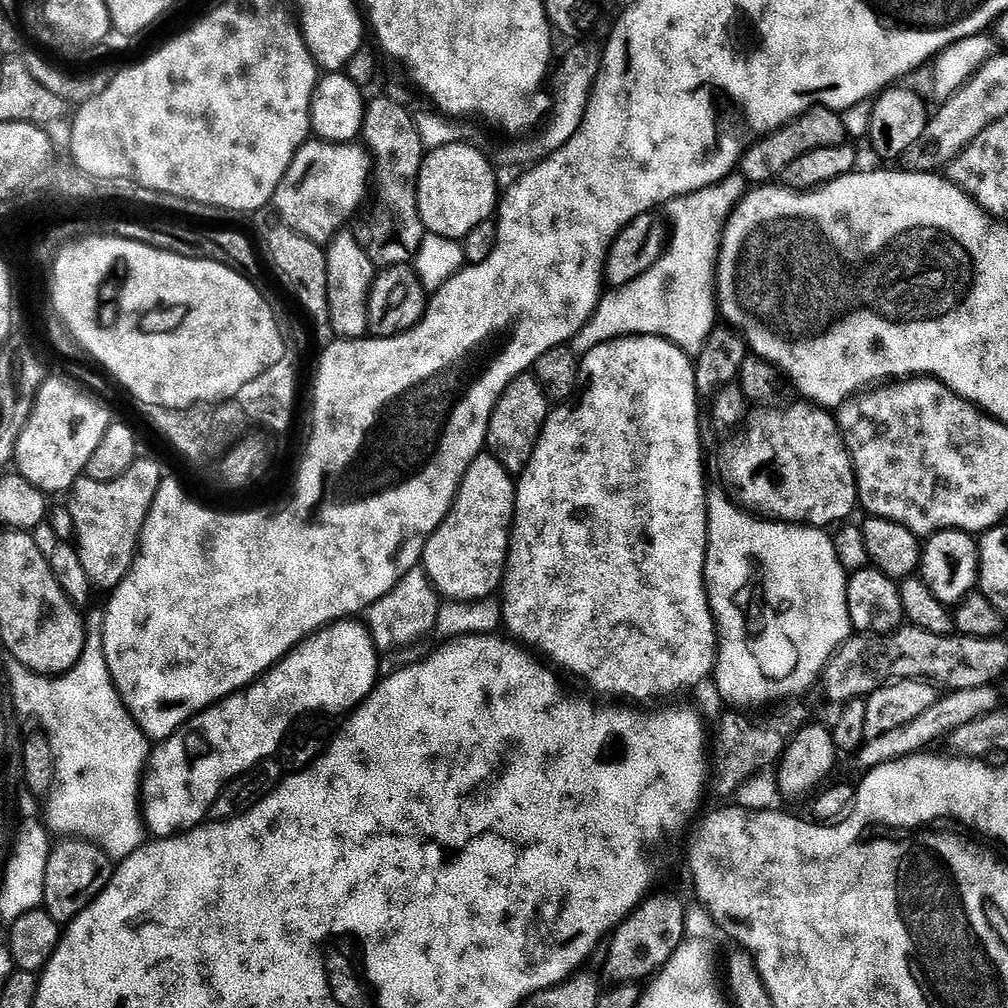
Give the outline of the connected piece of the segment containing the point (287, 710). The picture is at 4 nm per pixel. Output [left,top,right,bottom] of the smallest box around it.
[142,618,378,838]

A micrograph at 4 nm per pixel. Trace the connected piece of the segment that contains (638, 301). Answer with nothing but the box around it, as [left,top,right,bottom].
[570,172,749,356]

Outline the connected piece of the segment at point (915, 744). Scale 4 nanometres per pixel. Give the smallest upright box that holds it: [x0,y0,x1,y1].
[856,684,1000,769]

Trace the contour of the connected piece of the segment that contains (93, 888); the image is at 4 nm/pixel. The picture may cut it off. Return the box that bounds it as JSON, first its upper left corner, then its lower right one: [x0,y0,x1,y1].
[43,838,113,926]

